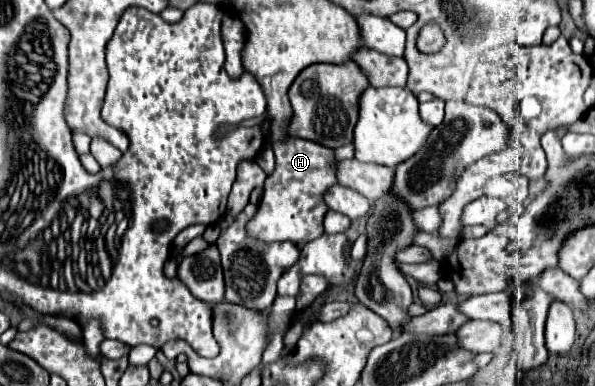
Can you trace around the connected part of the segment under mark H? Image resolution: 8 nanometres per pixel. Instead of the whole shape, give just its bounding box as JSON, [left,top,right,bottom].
[247,137,337,245]

